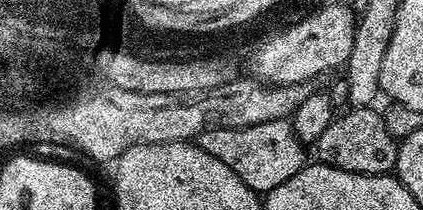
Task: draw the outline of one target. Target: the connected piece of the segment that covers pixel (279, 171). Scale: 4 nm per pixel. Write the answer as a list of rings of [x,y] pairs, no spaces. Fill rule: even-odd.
[[[289,119],[263,121],[259,125],[246,127],[208,127],[195,142],[211,153],[211,157],[219,157],[219,161],[223,161],[223,165],[227,165],[227,169],[243,181],[243,185],[258,193],[268,193],[283,185],[283,181],[295,177],[295,173],[299,173],[307,163],[306,148],[297,139]]]

